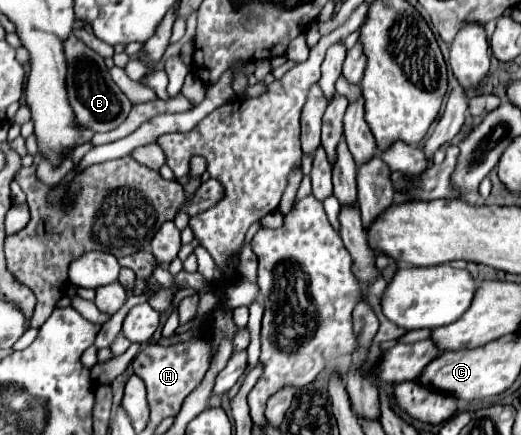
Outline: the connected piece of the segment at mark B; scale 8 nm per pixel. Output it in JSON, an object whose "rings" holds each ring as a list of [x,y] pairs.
{"rings":[[[69,35],[69,39],[65,41],[65,61],[67,61],[67,97],[69,105],[73,107],[77,123],[101,133],[125,121],[127,113],[131,111],[131,101],[111,79],[103,57],[89,49],[85,43],[81,43],[75,35]]]}

